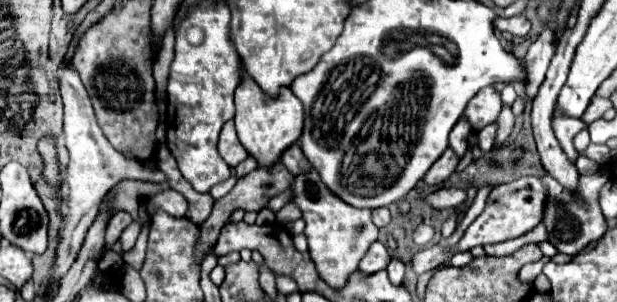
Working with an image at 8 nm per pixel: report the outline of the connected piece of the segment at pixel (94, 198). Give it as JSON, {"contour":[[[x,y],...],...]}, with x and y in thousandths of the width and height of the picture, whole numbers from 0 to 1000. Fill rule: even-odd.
{"contour":[[[115,205],[99,219],[99,252],[96,252],[96,291],[99,291],[99,325],[105,351],[105,411],[102,411],[102,444],[105,444],[105,490],[112,503],[109,556],[105,556],[105,609],[112,623],[109,662],[102,682],[105,709],[105,748],[96,775],[96,821],[92,821],[92,854],[83,894],[83,934],[96,940],[99,914],[115,887],[118,861],[125,854],[125,834],[131,821],[131,801],[151,742],[157,715],[157,689],[170,636],[177,636],[196,589],[216,589],[216,596],[241,596],[241,603],[271,603],[267,576],[261,563],[241,563],[222,530],[206,530],[199,510],[193,510],[177,464],[167,450],[144,311],[125,245],[118,232]]]}

